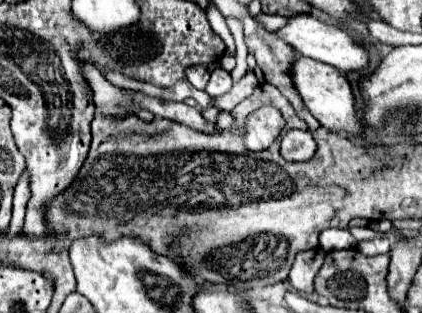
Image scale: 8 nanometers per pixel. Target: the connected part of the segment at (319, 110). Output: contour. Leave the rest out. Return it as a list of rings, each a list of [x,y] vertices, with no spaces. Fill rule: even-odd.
[[[297,55],[293,67],[293,79],[295,85],[303,97],[303,103],[307,105],[307,109],[311,111],[311,115],[329,131],[333,133],[345,133],[347,137],[359,137],[363,135],[363,123],[357,117],[357,109],[355,109],[355,95],[353,89],[349,85],[349,81],[335,71],[335,67],[327,65],[327,63],[319,63],[315,59],[309,57],[301,57]]]

